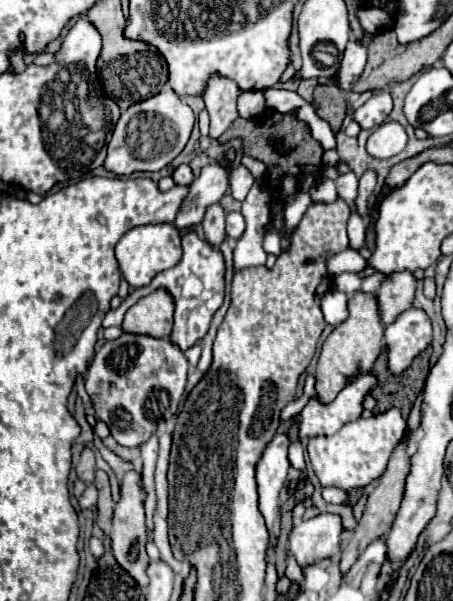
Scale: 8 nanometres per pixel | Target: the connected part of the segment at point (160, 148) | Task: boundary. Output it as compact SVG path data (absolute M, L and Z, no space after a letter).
M163 86L159 94L129 106L121 114L107 148L105 168L117 176L127 176L133 172L155 172L165 168L185 148L193 130L193 122L195 116L189 104L183 102L183 98L177 96L169 86Z

